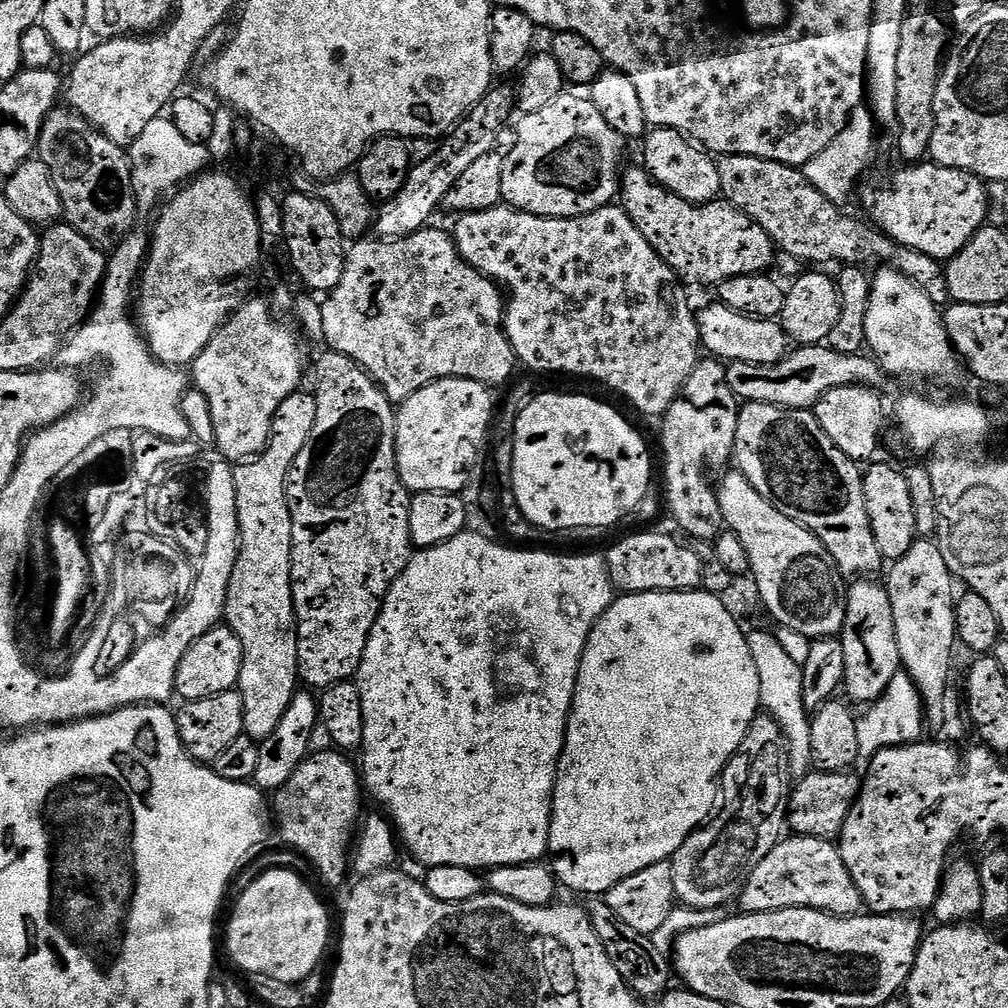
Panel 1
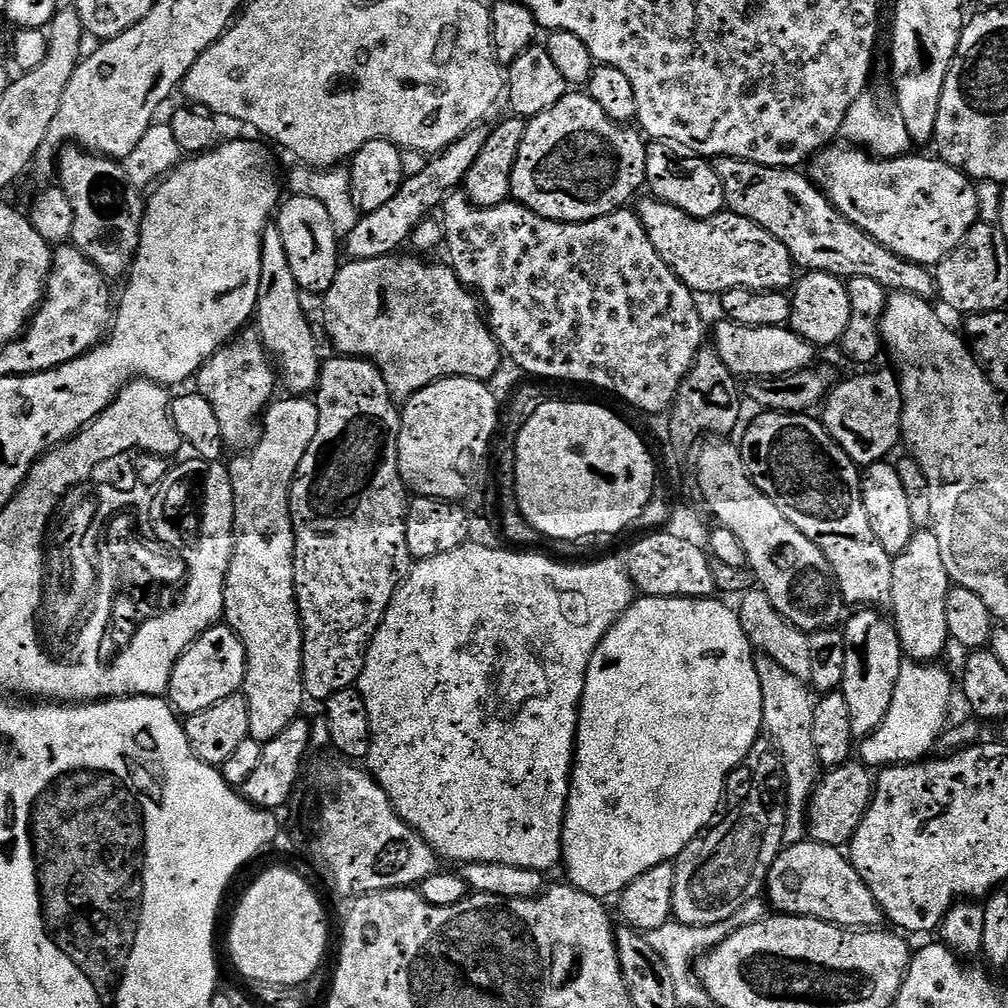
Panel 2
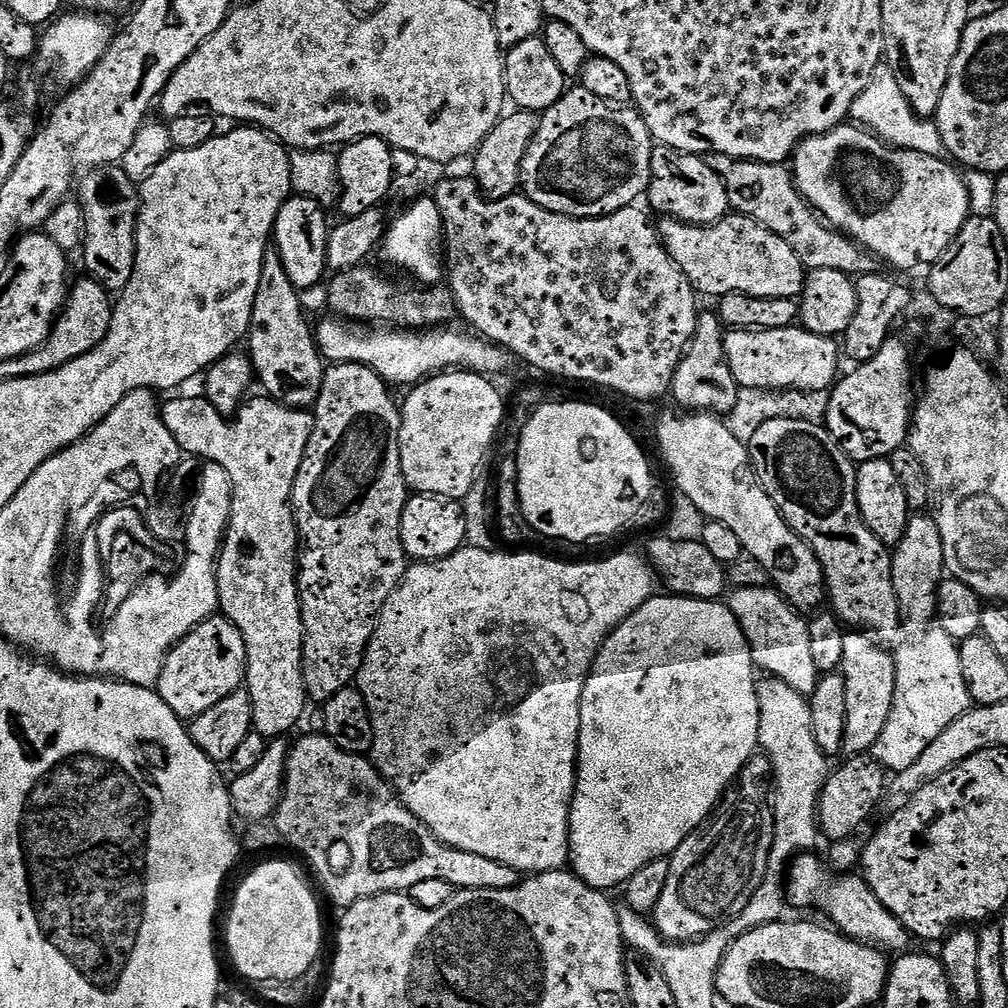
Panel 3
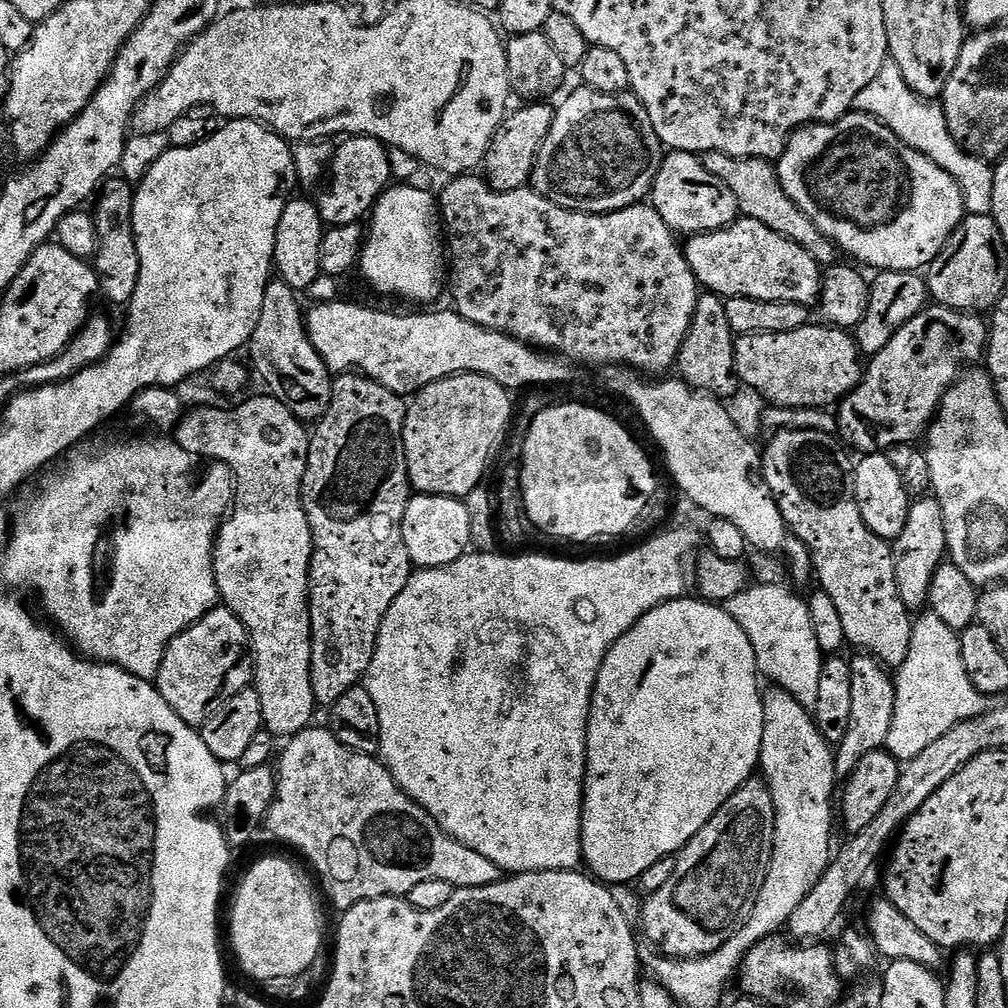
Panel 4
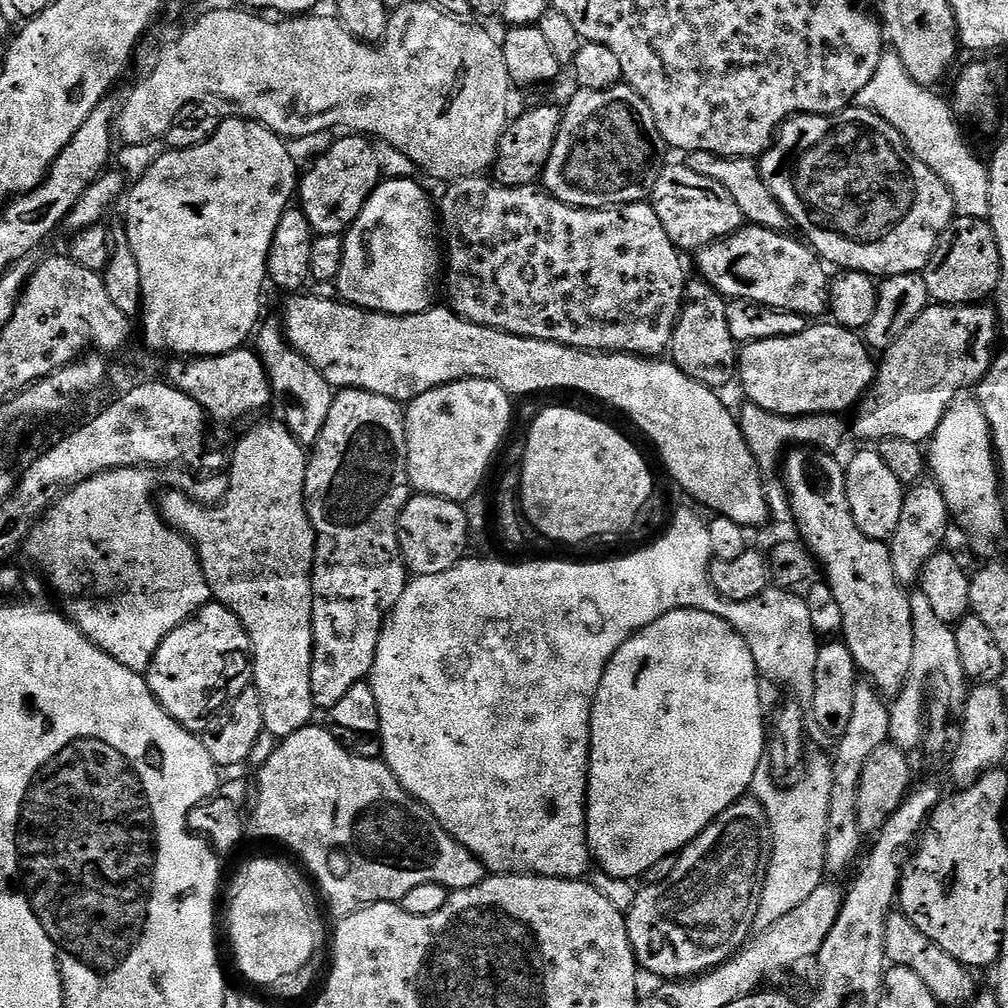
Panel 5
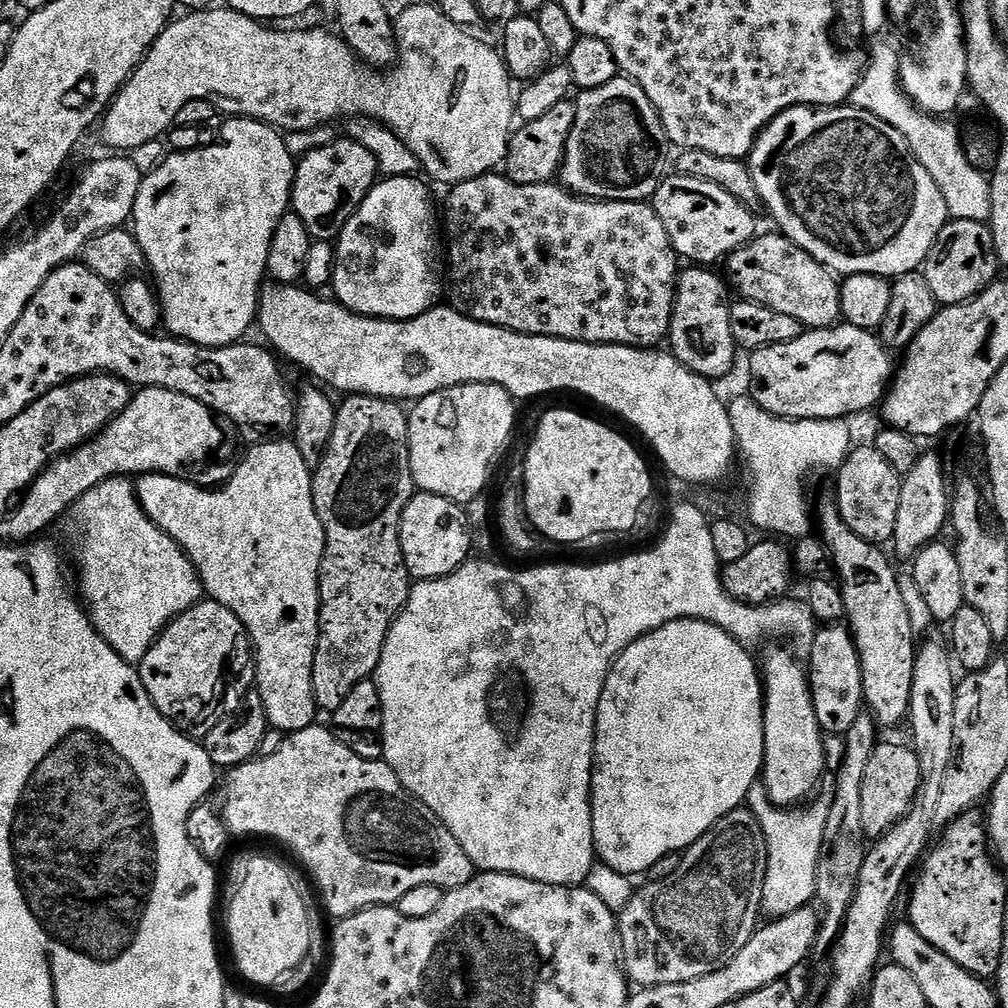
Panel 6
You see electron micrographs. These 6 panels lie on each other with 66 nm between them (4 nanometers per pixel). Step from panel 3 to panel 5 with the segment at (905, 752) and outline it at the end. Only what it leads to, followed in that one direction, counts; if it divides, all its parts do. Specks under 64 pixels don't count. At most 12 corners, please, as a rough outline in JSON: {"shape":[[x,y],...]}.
{"shape":[[911,591],[912,672],[891,703],[889,741],[921,747],[926,684],[964,686],[955,629]]}

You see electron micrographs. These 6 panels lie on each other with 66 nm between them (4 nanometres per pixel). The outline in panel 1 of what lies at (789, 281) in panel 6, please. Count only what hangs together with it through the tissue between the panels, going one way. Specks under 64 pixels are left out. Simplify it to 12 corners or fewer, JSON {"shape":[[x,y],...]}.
{"shape":[[643,166],[619,207],[681,281],[767,273],[778,252],[742,210],[691,204]]}

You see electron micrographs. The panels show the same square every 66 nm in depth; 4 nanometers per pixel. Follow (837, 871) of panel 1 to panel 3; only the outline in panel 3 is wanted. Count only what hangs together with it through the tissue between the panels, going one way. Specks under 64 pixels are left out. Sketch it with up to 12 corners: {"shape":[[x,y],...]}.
{"shape":[[796,857],[787,903],[849,940],[907,953],[912,933],[858,874]]}

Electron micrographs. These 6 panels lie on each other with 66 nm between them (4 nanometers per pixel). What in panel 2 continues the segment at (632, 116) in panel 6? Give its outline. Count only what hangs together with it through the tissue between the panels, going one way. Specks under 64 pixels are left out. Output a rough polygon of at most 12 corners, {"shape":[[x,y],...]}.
{"shape":[[580,90],[525,123],[511,199],[567,224],[645,187],[648,144]]}

